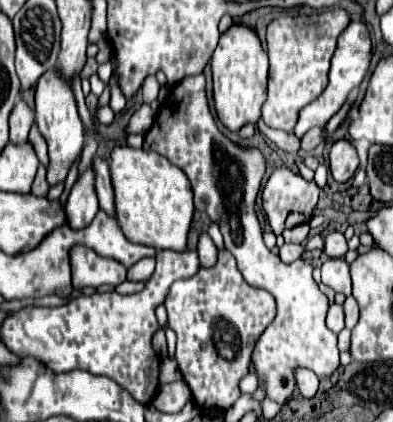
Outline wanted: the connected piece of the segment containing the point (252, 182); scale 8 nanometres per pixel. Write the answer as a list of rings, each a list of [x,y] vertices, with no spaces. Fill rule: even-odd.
[[[187,77],[173,87],[153,127],[145,135],[143,149],[167,157],[189,177],[195,209],[205,209],[205,213],[219,223],[225,247],[237,259],[237,269],[245,281],[275,297],[277,315],[255,343],[251,363],[287,367],[289,395],[293,389],[293,367],[319,367],[319,377],[331,377],[339,369],[339,349],[337,335],[325,325],[329,301],[313,281],[313,267],[305,259],[287,265],[265,247],[263,231],[253,209],[265,173],[265,159],[261,151],[243,149],[217,129],[205,95],[205,77]]]

